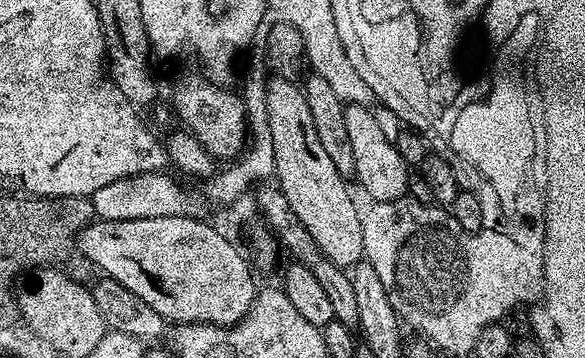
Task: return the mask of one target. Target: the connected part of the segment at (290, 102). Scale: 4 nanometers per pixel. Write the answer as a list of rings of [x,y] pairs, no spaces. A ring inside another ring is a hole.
[[[273,74],[266,82],[268,125],[274,146],[275,180],[291,202],[295,218],[311,234],[315,246],[331,263],[349,270],[364,257],[362,213],[349,193],[350,185],[342,179],[330,156],[319,142],[311,109],[304,91],[294,81]]]

